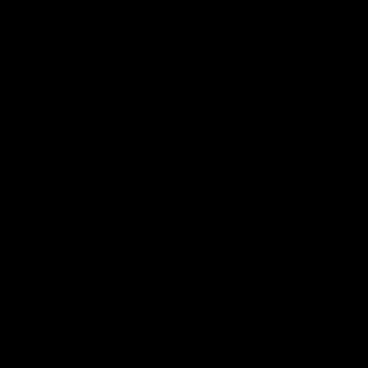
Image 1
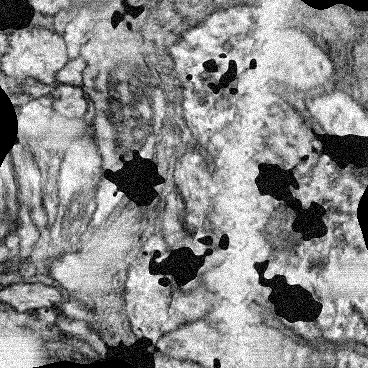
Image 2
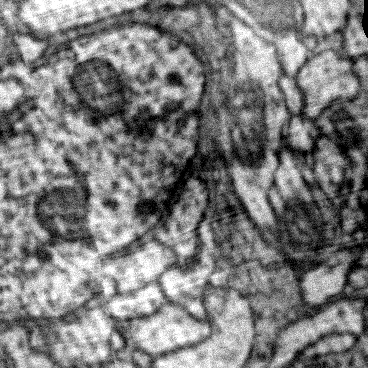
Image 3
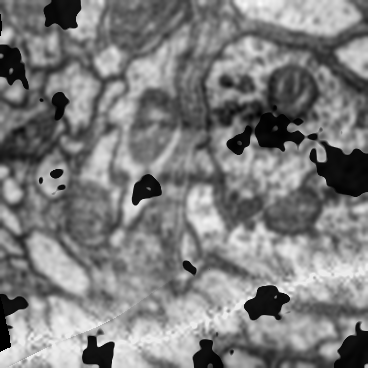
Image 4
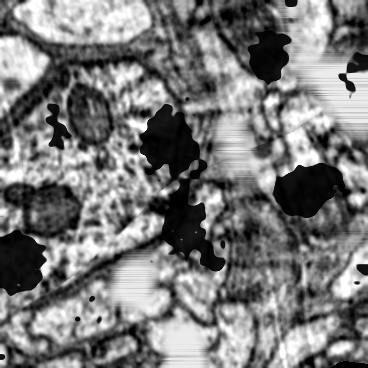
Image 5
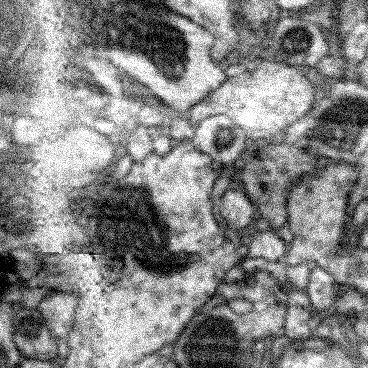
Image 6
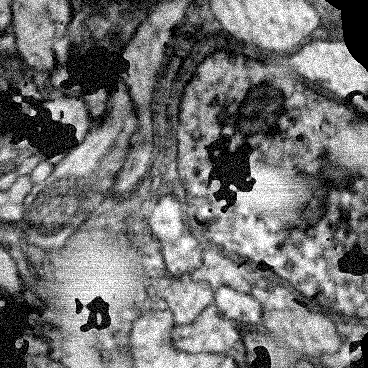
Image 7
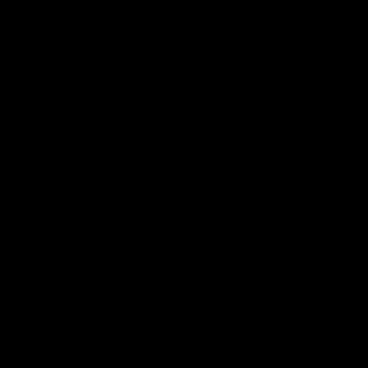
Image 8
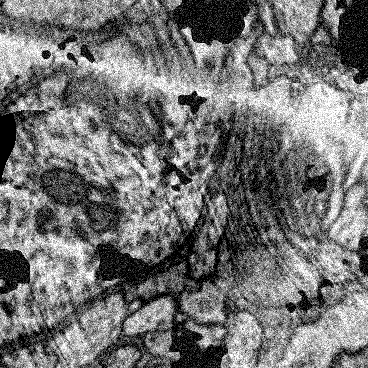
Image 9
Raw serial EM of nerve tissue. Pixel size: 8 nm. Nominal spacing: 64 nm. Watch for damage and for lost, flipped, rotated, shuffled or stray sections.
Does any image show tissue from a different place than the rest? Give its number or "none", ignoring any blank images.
6

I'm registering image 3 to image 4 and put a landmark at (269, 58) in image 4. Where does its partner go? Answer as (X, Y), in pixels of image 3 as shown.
(116, 51)

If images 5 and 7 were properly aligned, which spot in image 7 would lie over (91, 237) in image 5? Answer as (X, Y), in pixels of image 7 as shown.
(256, 229)

